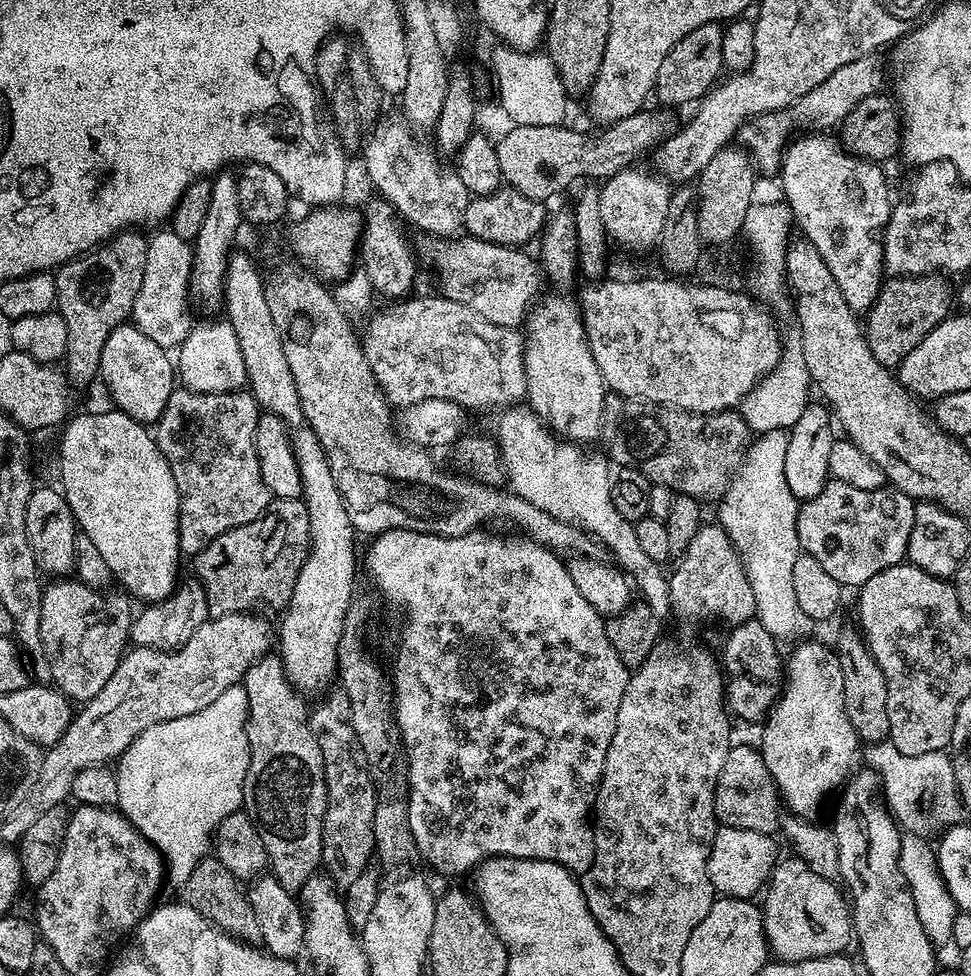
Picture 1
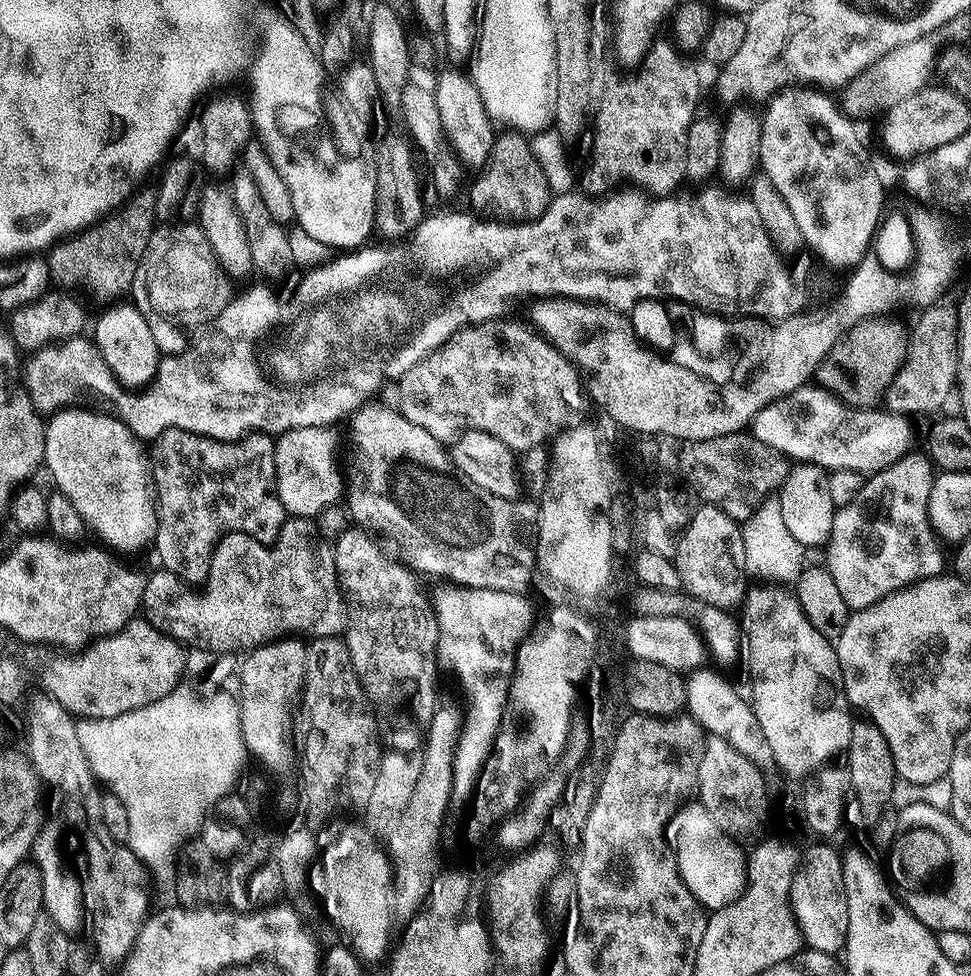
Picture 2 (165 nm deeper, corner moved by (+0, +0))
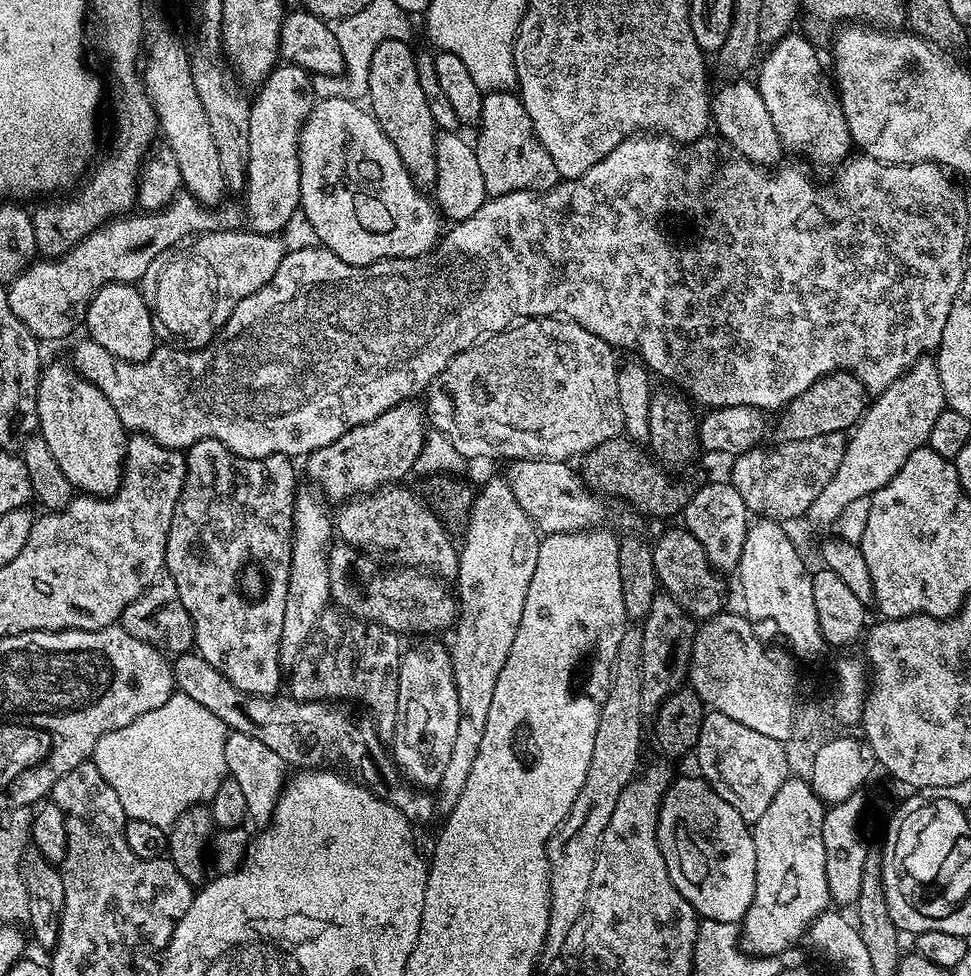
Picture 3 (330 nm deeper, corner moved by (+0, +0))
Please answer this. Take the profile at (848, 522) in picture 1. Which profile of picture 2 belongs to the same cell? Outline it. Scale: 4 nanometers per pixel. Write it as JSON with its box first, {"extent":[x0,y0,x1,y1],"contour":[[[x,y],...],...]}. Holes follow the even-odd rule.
{"extent":[826,451,945,610],"contour":[[[905,451],[900,460],[882,469],[874,481],[876,492],[865,491],[855,502],[837,511],[832,537],[826,545],[827,571],[838,586],[839,603],[844,603],[848,610],[870,608],[901,588],[945,571],[945,545],[928,517],[934,481],[932,461],[923,451]]]}

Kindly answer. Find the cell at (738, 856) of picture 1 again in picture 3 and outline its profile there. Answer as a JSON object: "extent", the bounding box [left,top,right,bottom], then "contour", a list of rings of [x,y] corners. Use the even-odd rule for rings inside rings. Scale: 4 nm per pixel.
{"extent":[656,778,756,924],"contour":[[[676,778],[669,784],[667,792],[664,793],[664,799],[660,802],[660,822],[656,841],[662,850],[664,860],[668,861],[671,871],[675,873],[675,875],[672,876],[672,884],[684,895],[686,902],[690,902],[692,909],[703,917],[704,920],[717,920],[722,923],[736,924],[737,922],[743,921],[745,914],[748,912],[750,902],[754,898],[754,890],[756,889],[756,851],[754,850],[752,834],[749,825],[741,820],[738,810],[734,810],[730,806],[730,802],[726,802],[722,799],[703,779],[695,779],[696,780],[688,781]]]}

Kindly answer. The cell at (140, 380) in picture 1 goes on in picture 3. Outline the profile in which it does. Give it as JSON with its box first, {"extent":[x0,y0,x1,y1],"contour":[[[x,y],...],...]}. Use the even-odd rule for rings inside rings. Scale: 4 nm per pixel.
{"extent":[87,284,158,364],"contour":[[[105,284],[88,304],[87,328],[87,335],[98,342],[98,346],[132,364],[141,364],[148,360],[158,347],[152,309],[145,302],[143,291],[131,284]]]}

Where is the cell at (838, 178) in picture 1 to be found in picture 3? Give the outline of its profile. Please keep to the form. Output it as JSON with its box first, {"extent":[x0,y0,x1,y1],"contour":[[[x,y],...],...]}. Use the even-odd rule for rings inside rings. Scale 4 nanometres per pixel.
{"extent":[758,35,854,170],"contour":[[[796,35],[783,36],[777,44],[767,49],[768,57],[765,60],[763,57],[758,64],[758,69],[760,68],[758,87],[762,94],[762,102],[766,102],[766,110],[770,110],[770,122],[774,122],[774,130],[778,130],[780,135],[781,145],[792,152],[801,152],[806,159],[813,160],[814,163],[832,170],[849,158],[854,148],[852,135],[840,105],[837,89],[829,73],[828,76],[824,73],[815,46],[806,37]]]}

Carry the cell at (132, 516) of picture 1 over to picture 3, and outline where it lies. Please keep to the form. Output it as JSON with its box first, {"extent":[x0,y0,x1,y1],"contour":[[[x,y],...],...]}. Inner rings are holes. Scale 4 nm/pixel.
{"extent":[37,364,129,498],"contour":[[[52,364],[40,373],[37,398],[38,432],[54,453],[62,474],[70,478],[73,489],[107,498],[116,495],[124,479],[124,462],[128,455],[129,437],[114,406],[96,384],[76,375],[71,366]]]}

